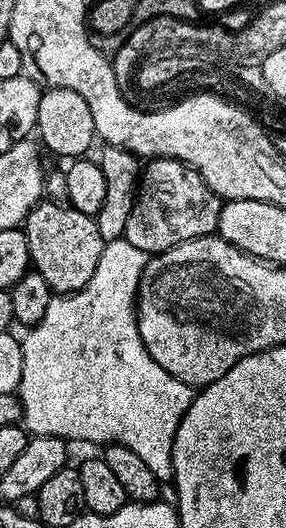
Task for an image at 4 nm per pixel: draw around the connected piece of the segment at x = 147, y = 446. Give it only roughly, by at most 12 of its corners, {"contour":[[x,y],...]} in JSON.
{"contour":[[107,241],[21,341],[23,425],[163,483],[194,386],[143,347],[150,254]]}

